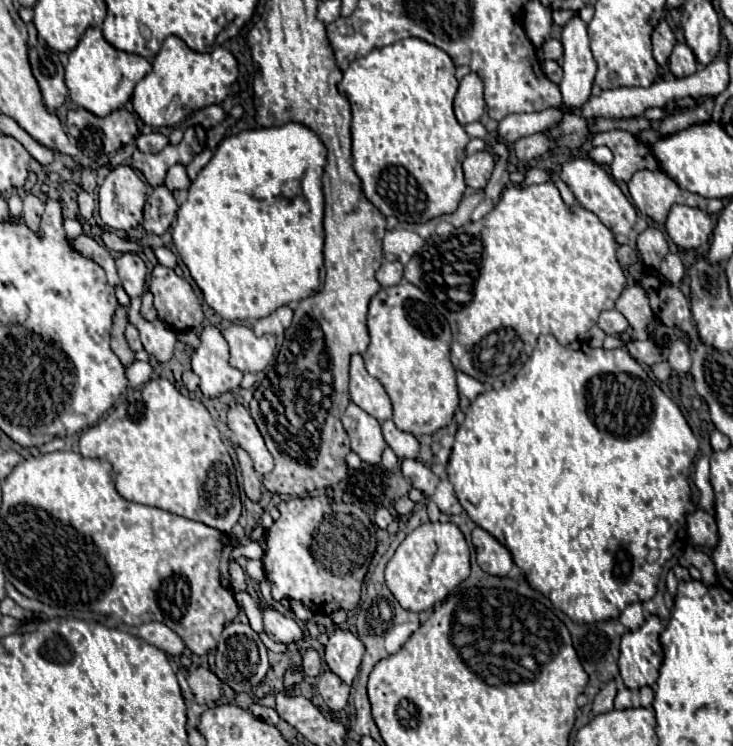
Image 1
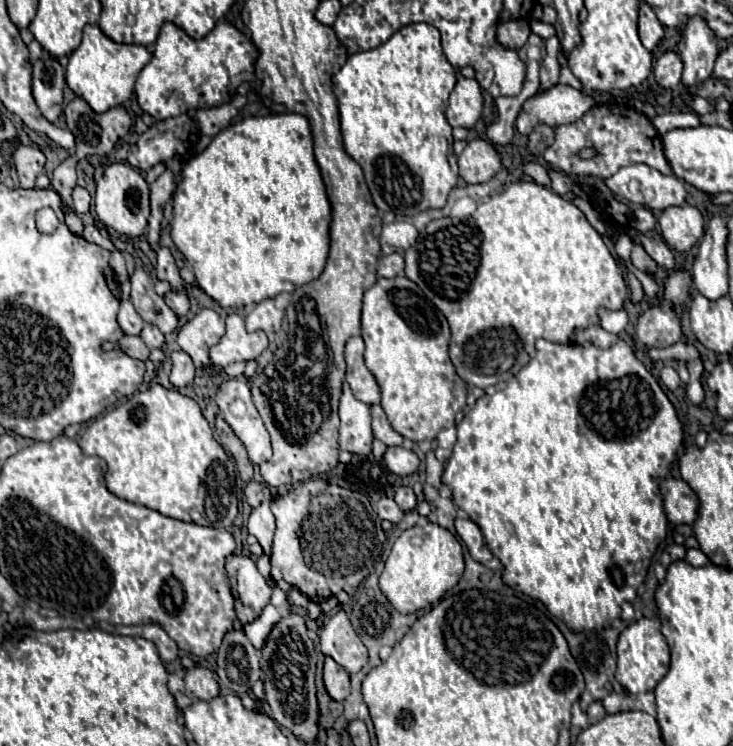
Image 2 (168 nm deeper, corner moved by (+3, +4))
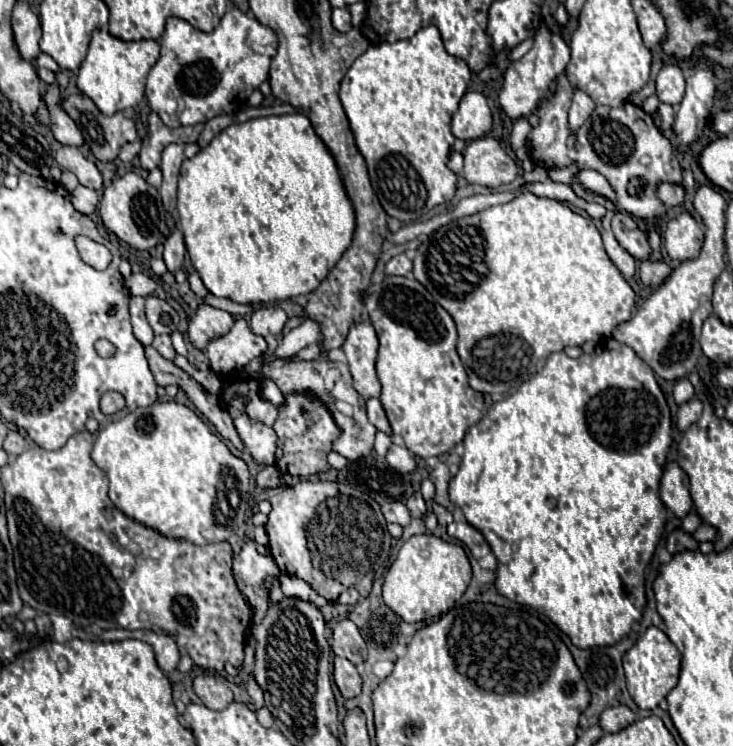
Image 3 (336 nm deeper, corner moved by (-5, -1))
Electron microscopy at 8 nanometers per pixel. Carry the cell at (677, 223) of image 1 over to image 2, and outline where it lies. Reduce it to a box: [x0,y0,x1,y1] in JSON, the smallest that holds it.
[658,205,704,251]

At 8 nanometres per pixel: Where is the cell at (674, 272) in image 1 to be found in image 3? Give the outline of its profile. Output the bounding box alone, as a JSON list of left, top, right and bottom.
[612,212,650,260]

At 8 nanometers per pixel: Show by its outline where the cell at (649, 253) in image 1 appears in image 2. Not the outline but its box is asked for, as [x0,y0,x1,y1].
[632,243,658,275]

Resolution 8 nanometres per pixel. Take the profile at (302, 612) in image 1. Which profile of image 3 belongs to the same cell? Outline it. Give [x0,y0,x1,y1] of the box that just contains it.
[232,538,280,624]

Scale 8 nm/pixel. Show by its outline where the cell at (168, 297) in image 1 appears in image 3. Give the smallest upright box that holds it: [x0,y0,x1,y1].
[164,228,186,274]

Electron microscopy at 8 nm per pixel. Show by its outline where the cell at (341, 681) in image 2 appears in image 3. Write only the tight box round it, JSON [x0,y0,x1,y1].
[334,656,362,698]

